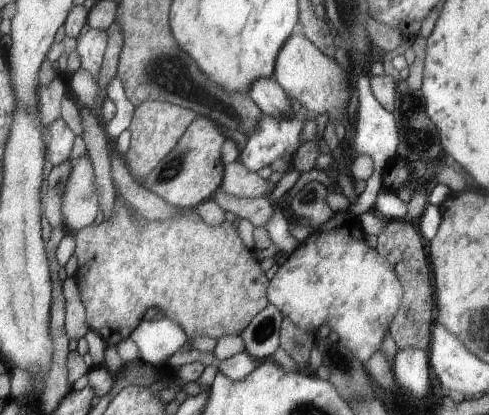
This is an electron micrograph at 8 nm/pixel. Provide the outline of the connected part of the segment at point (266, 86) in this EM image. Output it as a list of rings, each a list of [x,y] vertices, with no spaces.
[[[272,76],[252,82],[247,95],[256,103],[256,106],[259,106],[264,115],[271,117],[292,115],[287,94]]]

